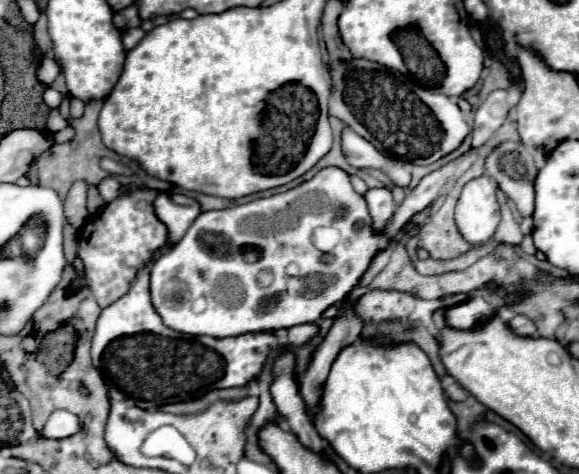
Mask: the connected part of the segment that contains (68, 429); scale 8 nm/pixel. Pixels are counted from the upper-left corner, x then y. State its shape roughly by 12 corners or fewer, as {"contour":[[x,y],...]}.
{"contour":[[65,410],[50,415],[36,437],[60,439],[80,431],[78,415]]}

